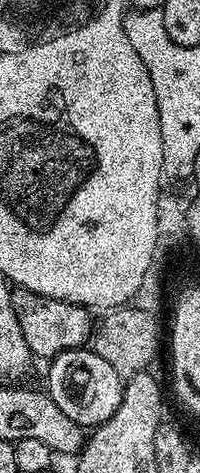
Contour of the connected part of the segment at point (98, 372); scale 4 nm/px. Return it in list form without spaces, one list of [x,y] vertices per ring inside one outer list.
[[[93,349],[65,351],[49,360],[50,372],[46,375],[45,386],[50,400],[61,409],[67,417],[72,417],[84,429],[93,429],[108,421],[122,404],[123,376],[118,374],[104,357],[97,355]]]

